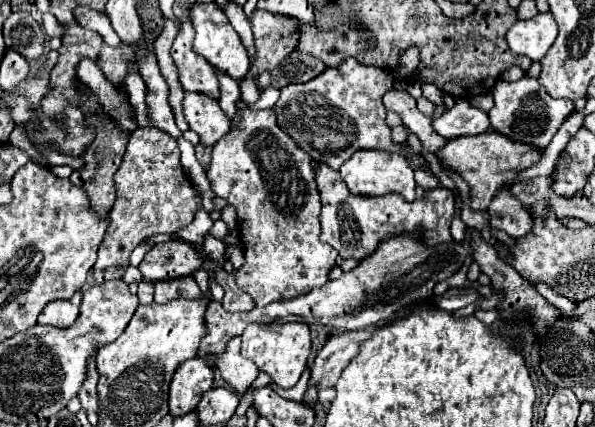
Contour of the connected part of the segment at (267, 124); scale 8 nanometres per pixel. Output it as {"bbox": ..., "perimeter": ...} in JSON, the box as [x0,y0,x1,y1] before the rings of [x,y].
{"bbox":[208,102,338,306],"perimeter":[[[244,102],[238,104],[242,118],[214,146],[208,180],[216,196],[228,200],[238,210],[240,240],[246,262],[234,272],[238,286],[252,296],[256,306],[266,306],[282,298],[296,298],[328,282],[328,272],[336,264],[338,252],[320,240],[320,194],[312,174],[312,158],[286,136],[276,124],[274,110],[250,110]]]}

